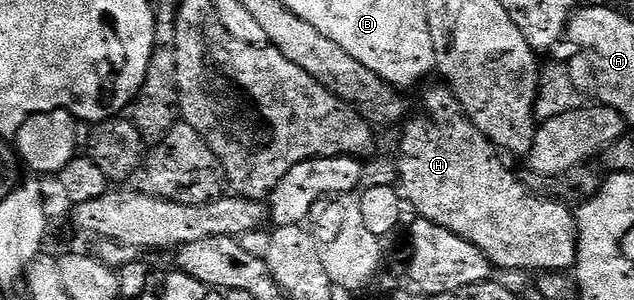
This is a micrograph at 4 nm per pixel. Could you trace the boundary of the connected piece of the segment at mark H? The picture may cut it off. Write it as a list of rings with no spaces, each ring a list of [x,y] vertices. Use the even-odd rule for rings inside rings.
[[[438,82],[422,96],[423,116],[411,115],[405,121],[402,157],[397,157],[398,184],[405,203],[418,211],[421,219],[444,226],[460,238],[468,238],[498,270],[521,269],[527,274],[569,273],[578,262],[578,221],[569,203],[545,200],[522,185],[517,175],[506,169],[499,149],[466,116],[454,91]]]

